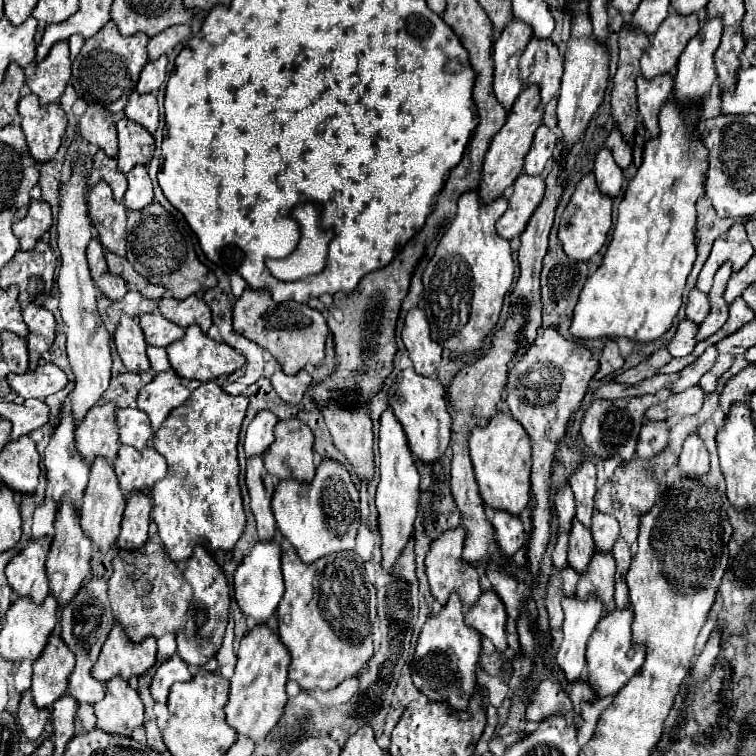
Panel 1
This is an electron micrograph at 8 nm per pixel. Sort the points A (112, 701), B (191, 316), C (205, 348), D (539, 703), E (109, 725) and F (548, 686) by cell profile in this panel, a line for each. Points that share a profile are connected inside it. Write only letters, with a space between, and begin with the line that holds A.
A E
B
C
D F

